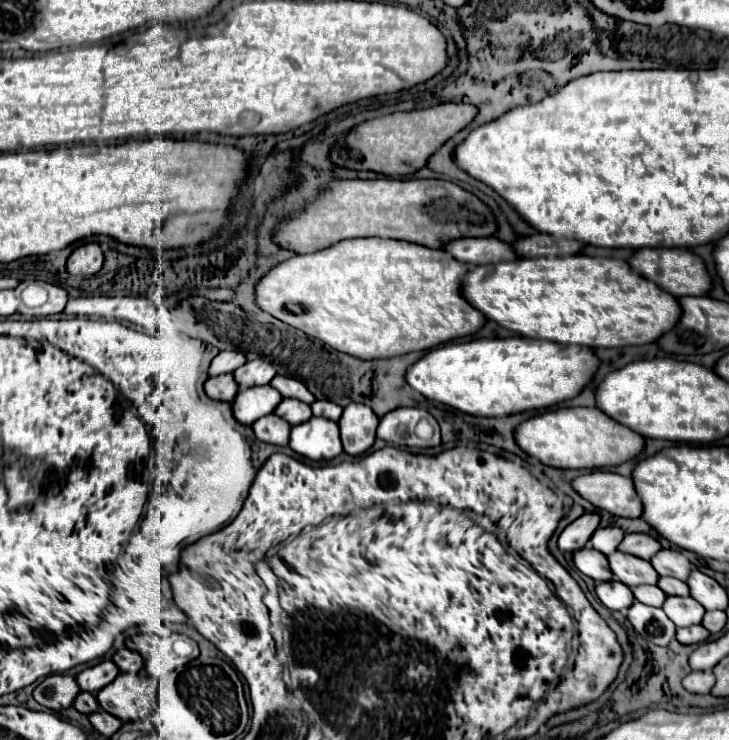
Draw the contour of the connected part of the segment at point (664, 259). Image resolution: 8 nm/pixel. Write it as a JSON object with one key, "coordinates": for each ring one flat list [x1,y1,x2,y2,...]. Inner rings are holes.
{"coordinates":[[641,248,627,260,627,264,631,266,633,272,655,282,661,290,669,292,675,298,705,296,707,290,711,288,711,280,707,276,707,270,705,270,701,258,697,258,695,254,691,254,685,248]]}

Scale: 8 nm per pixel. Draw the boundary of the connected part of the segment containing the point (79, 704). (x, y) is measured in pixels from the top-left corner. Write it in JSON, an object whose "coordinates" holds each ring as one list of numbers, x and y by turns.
{"coordinates":[[79,692,73,706,81,712,81,714,91,714,91,712,97,712,99,706,97,706,97,698,95,694,89,694,89,692]]}

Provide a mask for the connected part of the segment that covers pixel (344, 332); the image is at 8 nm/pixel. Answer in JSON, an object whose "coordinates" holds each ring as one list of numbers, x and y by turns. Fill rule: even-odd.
{"coordinates":[[353,238,353,240,345,240,345,242,337,242,333,246,329,246,329,250,317,250,313,254,299,254,293,256,289,260,283,260,279,264,275,264,273,268,269,268,265,272,263,278,257,280,255,284,255,302,261,310,265,310,267,314,271,314,273,318,303,330,307,336,311,338,319,338,321,342,325,342,327,346,333,346,335,350,341,350,345,354,353,354,355,358,365,358,365,360,375,360,375,358,389,358,389,356,397,356,397,354,407,354,407,352,415,352,415,350,427,350,433,346,439,346,443,342,449,342,453,338,461,338,461,336,469,336,473,332,477,332,483,326,483,316,473,310,463,296,459,294,459,280,461,276,465,276,465,272,469,270,467,264,459,264,455,258,451,258,449,254,445,254,443,250,431,250,419,244,409,244,409,242,401,242,401,240,385,240,385,238],[445,302,459,302,459,308,455,306,453,310,447,310]]}

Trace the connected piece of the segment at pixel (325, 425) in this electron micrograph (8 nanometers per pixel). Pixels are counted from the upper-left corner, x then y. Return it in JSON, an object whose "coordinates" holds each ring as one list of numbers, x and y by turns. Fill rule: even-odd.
{"coordinates":[[313,416,305,424,291,428,289,448,309,460,329,460,341,454,339,426,327,418]]}

